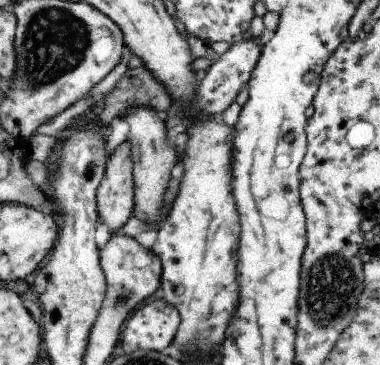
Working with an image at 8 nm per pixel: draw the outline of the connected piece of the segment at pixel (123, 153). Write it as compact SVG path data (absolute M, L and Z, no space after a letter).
M128 140L116 148L107 166L107 175L99 186L100 218L113 234L131 221L136 210L136 183L132 149Z

